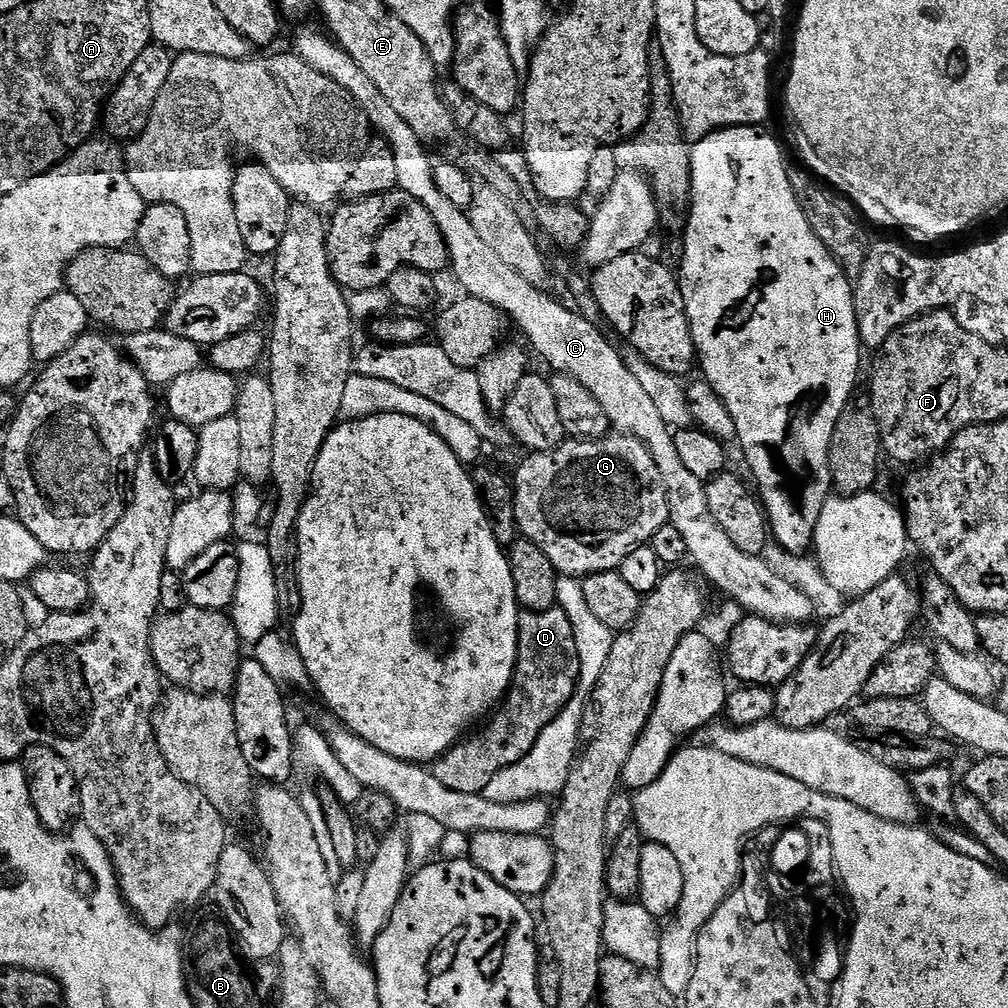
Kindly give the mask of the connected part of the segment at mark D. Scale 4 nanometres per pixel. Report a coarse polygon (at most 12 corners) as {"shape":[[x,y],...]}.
{"shape":[[521,611],[508,693],[431,761],[446,790],[478,796],[530,754],[579,677],[574,626]]}

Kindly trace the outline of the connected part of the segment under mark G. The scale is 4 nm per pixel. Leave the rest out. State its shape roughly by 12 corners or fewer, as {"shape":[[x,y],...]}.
{"shape":[[568,438],[511,481],[560,576],[617,571],[666,523],[638,438]]}

